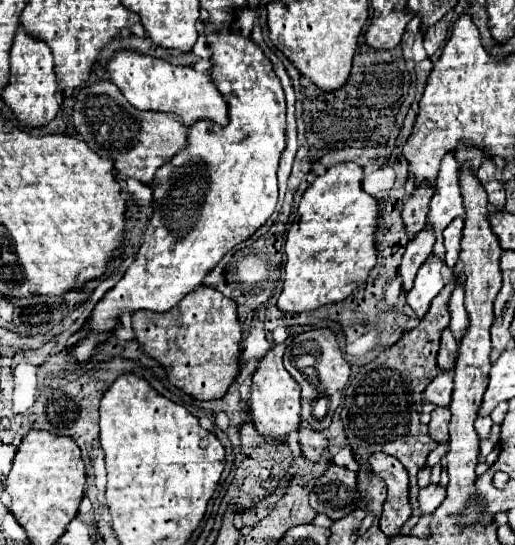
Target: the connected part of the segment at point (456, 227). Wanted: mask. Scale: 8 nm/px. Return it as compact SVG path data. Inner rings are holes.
M463 217L453 219L443 231L443 243L445 243L445 249L447 249L447 253L445 253L445 265L447 267L453 267L459 259L461 231L463 231Z

